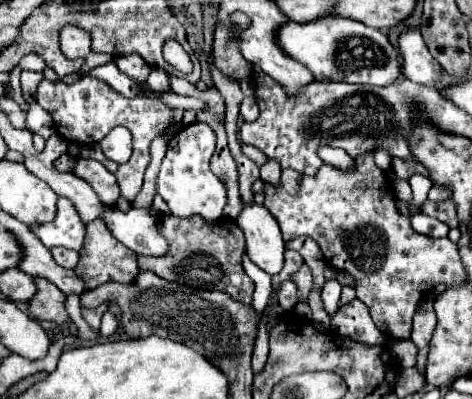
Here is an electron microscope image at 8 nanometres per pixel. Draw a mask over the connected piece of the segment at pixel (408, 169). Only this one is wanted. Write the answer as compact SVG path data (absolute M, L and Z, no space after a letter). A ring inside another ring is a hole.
M413 156L411 158L393 158L393 172L397 178L403 178L403 180L409 180L413 174L423 174L423 176L429 176L427 168L421 166L421 162L417 162Z

